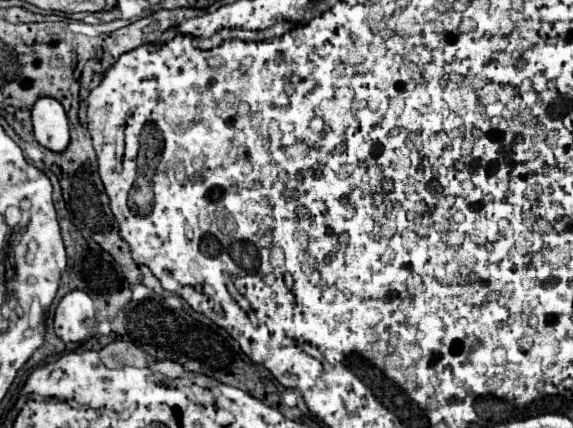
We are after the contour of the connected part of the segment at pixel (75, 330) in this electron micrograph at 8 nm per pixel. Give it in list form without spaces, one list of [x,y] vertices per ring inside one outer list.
[[[81,290],[61,298],[55,310],[55,334],[63,342],[79,342],[87,338],[95,326],[95,302]]]

